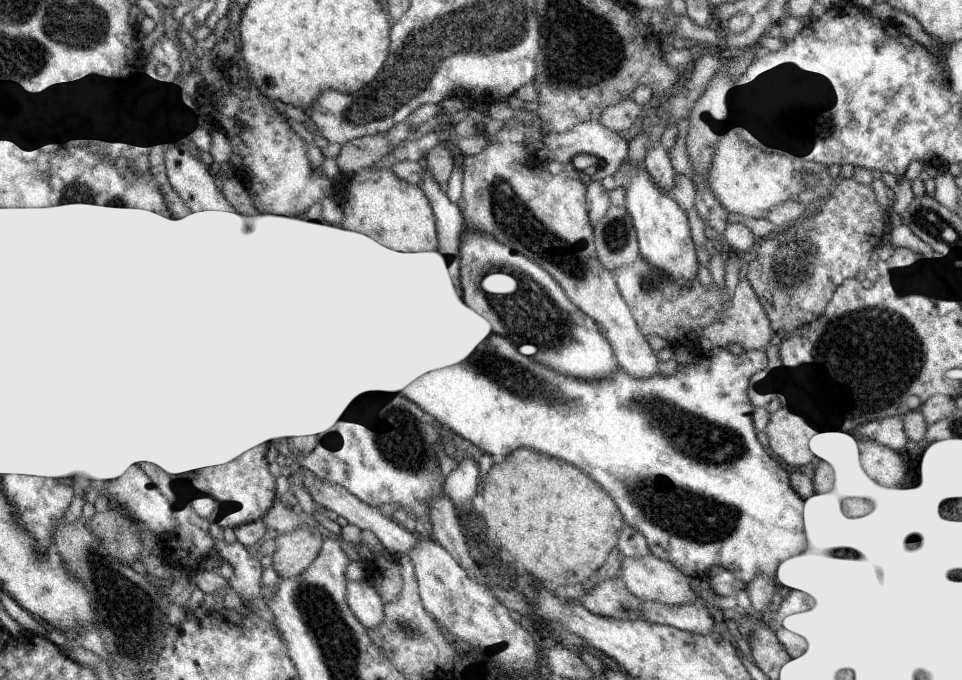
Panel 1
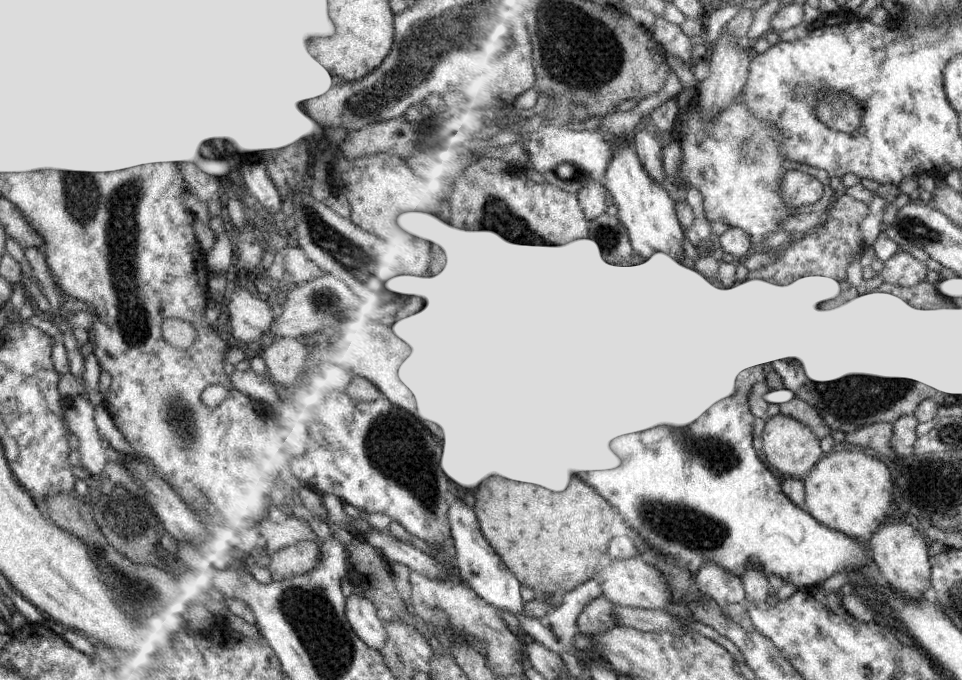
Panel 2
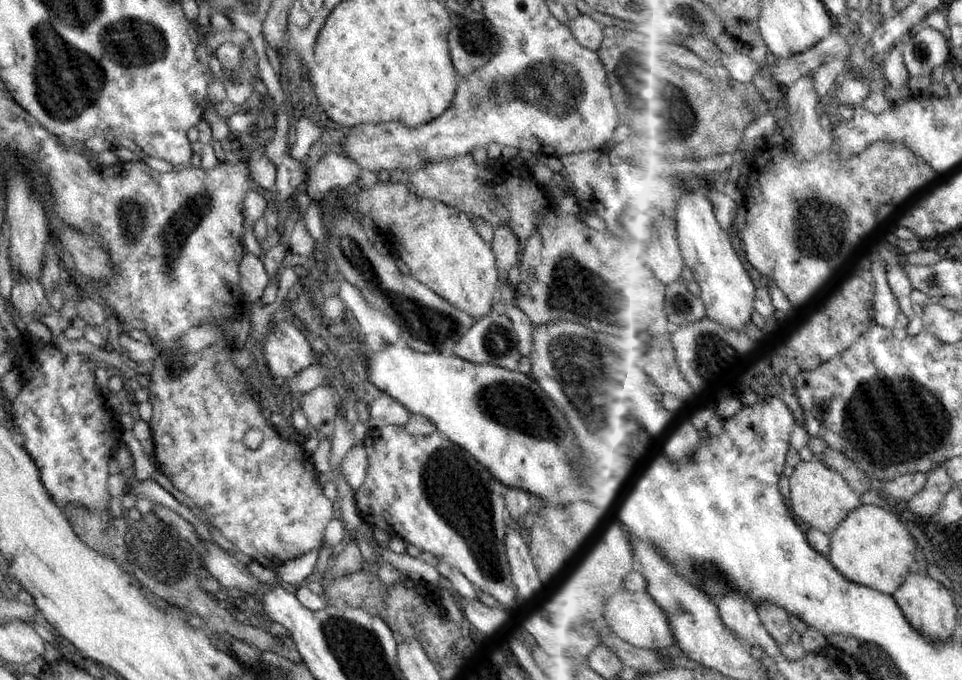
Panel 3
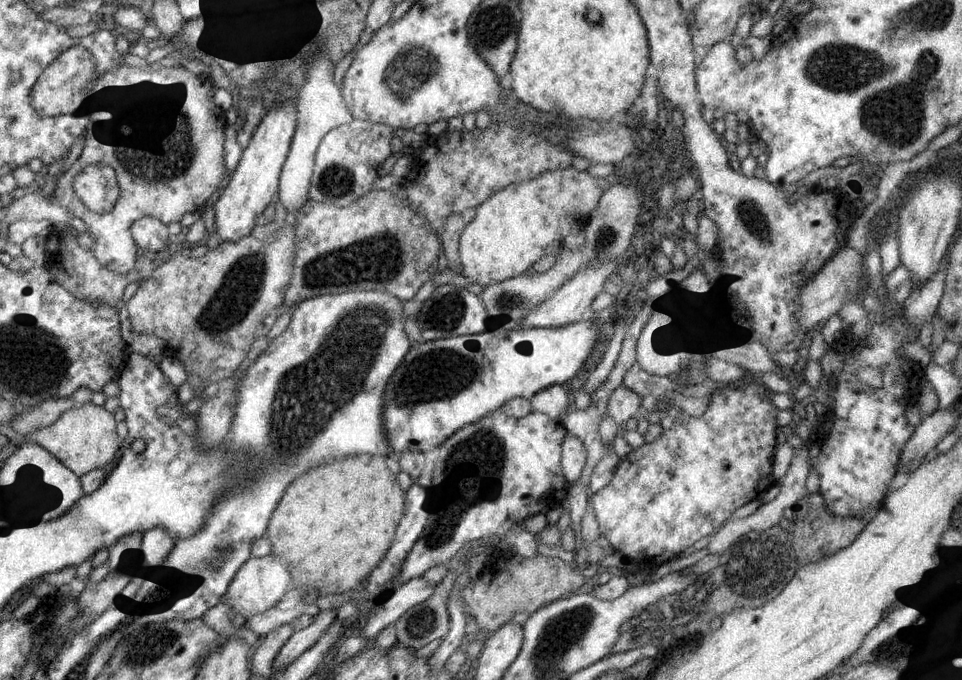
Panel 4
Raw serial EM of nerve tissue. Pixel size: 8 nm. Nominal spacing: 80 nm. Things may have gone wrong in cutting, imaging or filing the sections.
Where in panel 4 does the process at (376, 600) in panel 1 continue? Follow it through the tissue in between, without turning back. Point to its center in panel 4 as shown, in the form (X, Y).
(498, 652)

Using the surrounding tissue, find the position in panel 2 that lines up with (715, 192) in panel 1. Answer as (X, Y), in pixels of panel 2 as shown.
(710, 201)

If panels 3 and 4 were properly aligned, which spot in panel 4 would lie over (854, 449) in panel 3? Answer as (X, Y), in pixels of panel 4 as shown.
(55, 391)

